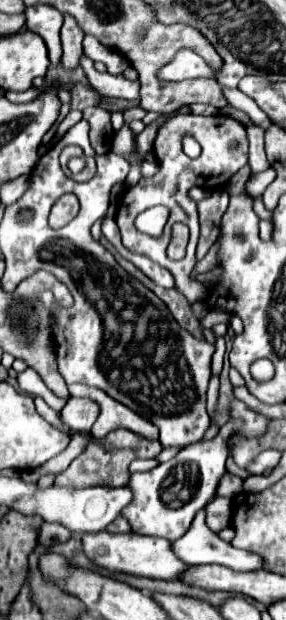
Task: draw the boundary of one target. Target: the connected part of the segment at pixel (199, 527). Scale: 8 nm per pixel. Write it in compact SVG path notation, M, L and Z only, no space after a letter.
M205 507L202 508L193 520L189 532L173 542L173 550L183 562L187 564L221 564L235 572L255 572L265 566L263 558L233 548L231 544L223 542L215 532L211 532L205 523Z

